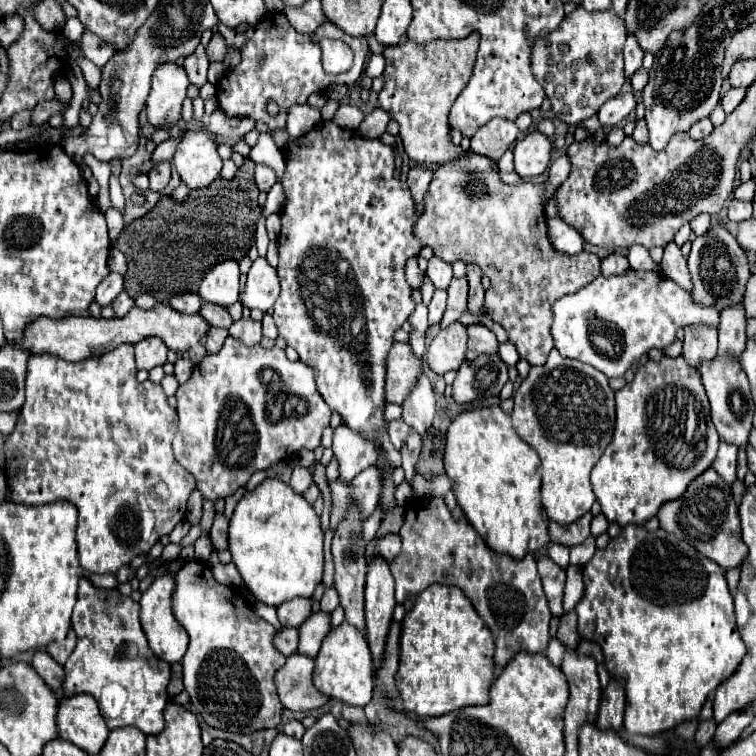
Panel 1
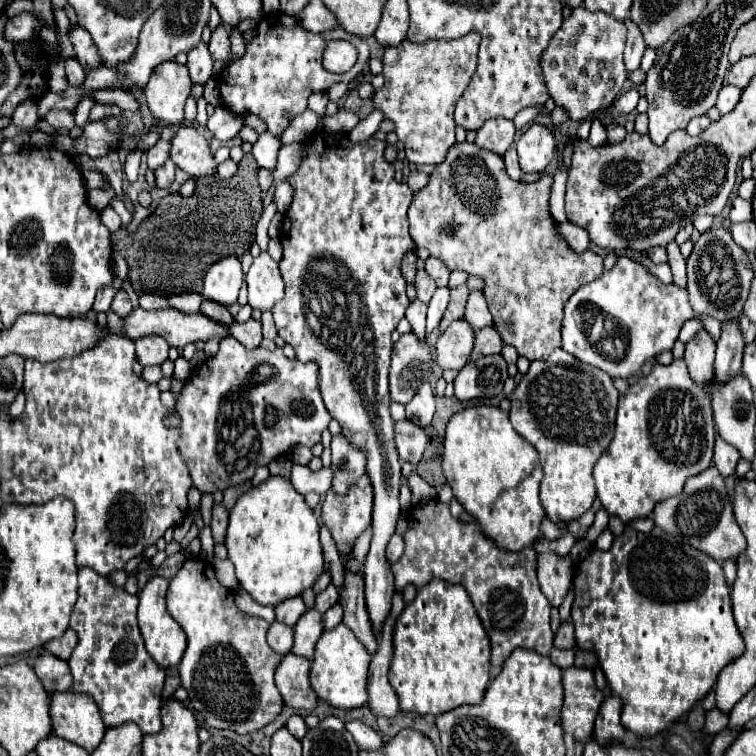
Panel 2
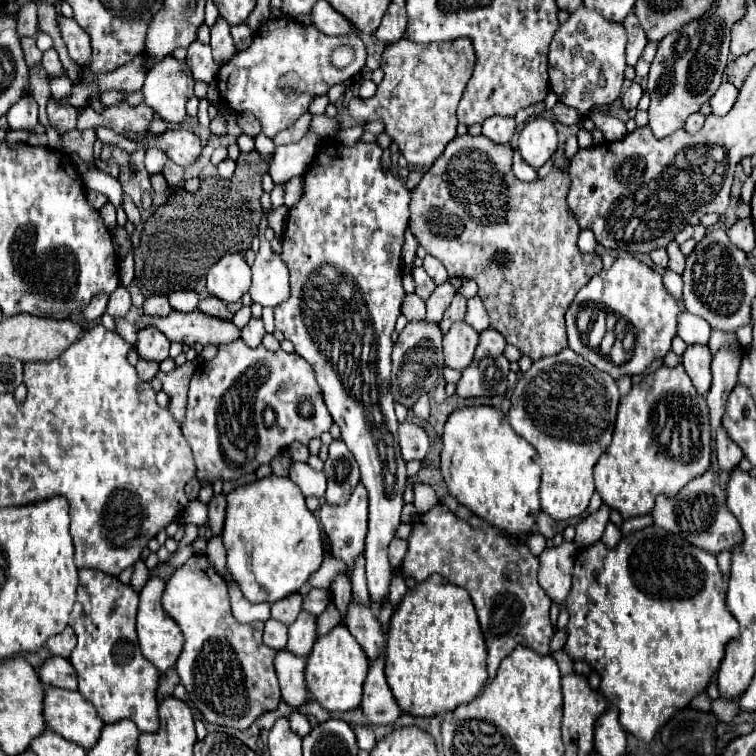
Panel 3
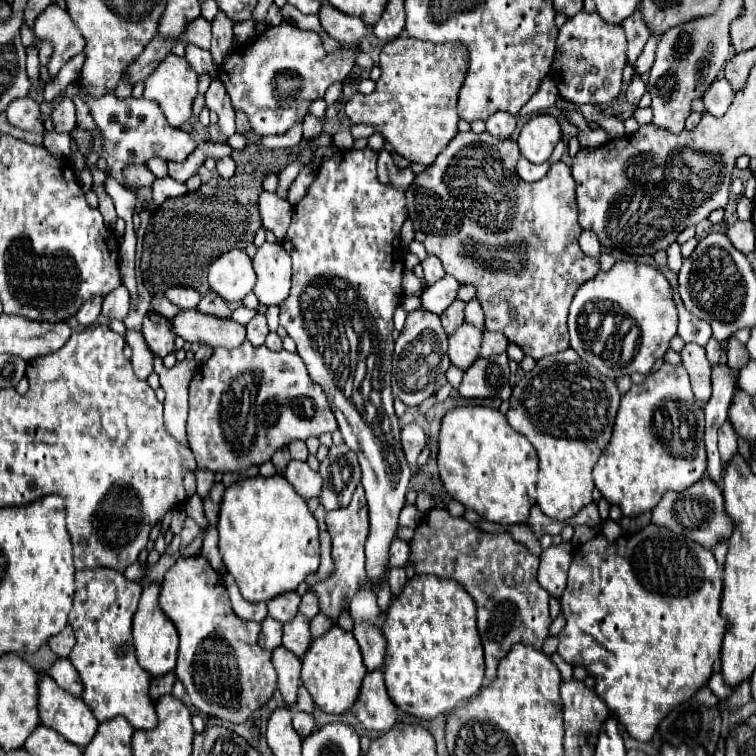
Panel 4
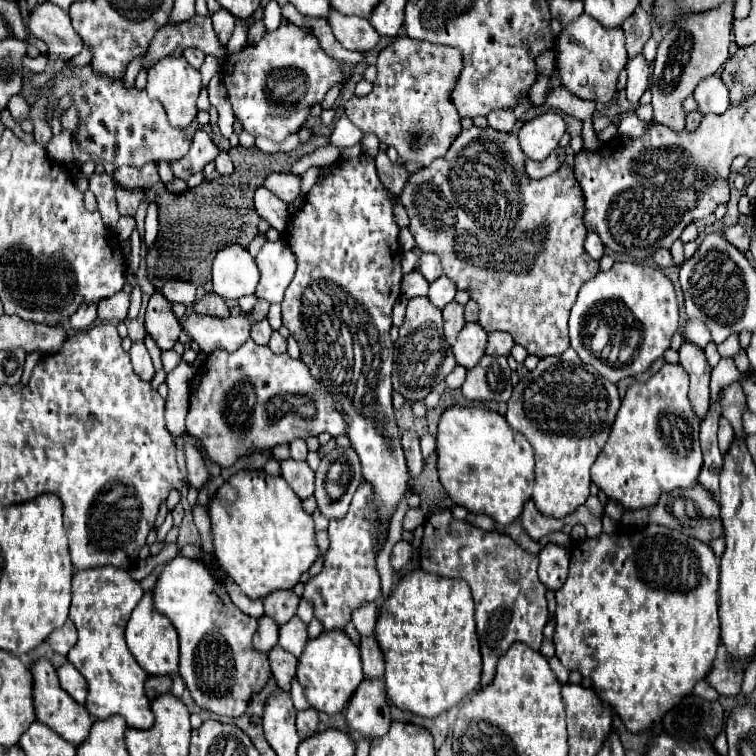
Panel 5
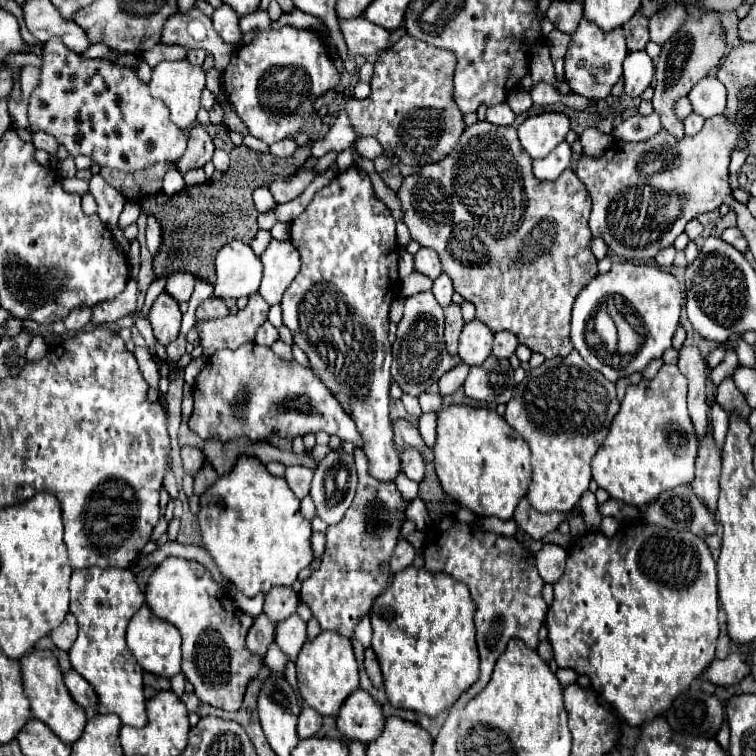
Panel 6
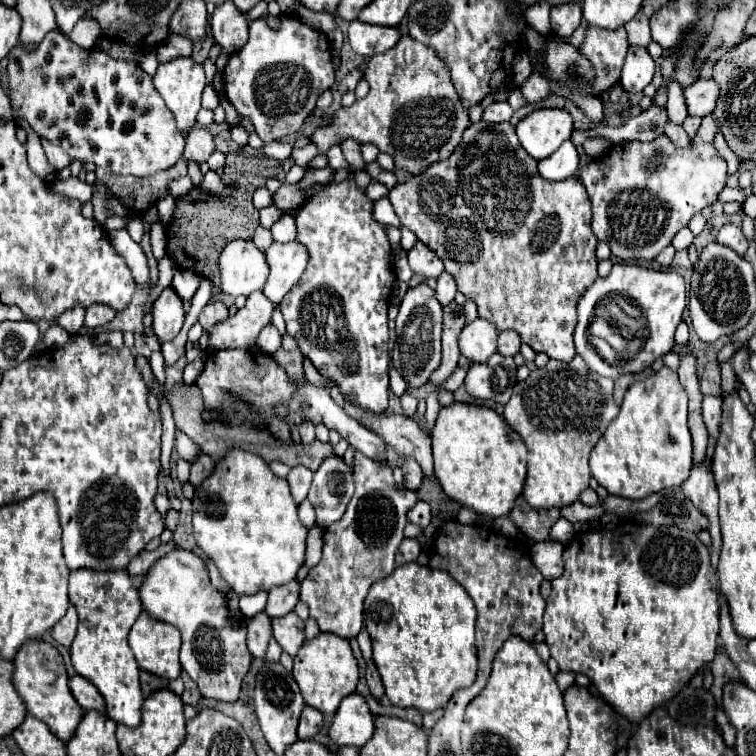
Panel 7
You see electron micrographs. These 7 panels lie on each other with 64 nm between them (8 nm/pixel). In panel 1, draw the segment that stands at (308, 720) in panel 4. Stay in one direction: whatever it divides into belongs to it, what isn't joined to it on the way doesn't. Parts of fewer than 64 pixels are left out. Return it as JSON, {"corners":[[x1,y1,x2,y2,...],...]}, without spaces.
{"corners":[[290,720,286,726,284,726,284,730,282,730,286,736,292,736,292,738,296,738,296,740,302,740,302,736,304,736,304,726,298,722,298,720]]}

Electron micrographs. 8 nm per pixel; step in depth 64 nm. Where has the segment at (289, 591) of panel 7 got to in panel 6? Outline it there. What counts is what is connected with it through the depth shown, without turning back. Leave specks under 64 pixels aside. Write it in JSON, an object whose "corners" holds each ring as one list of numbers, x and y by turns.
{"corners":[[278,586,266,594,264,614,274,624,278,624,278,622,286,620,288,616,292,616,296,612,298,604,300,604,300,596,290,586]]}

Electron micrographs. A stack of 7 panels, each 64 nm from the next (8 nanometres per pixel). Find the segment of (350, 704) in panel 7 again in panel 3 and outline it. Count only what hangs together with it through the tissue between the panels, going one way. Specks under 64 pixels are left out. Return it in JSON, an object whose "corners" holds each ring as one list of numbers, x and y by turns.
{"corners":[[382,652,370,664,370,670,364,682,364,698,362,698,362,710,366,718,380,726,394,722,400,716,400,708,384,676,384,662,386,662,386,652]]}

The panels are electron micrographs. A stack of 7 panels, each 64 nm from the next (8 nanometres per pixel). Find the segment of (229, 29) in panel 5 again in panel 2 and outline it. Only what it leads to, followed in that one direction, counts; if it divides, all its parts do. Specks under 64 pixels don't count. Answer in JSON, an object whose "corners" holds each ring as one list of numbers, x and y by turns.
{"corners":[[222,24,212,32,212,40,210,40,208,48,210,48,210,54,214,60,230,62,230,38,228,38,228,30]]}

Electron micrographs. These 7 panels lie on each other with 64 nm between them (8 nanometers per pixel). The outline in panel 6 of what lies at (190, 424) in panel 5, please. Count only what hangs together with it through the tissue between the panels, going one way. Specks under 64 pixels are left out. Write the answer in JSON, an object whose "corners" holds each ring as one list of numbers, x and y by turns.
{"corners":[[256,342,244,344,238,350,218,350,208,358,194,382,194,410,188,426,202,440,218,438,222,444,242,436,260,442,272,434,294,440,296,436,324,430,358,446,354,422,318,376,294,360,278,358,268,346]]}

